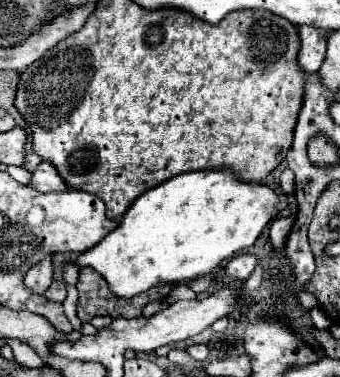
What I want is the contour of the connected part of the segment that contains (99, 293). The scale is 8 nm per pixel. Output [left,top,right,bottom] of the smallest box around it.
[76,269,171,321]

